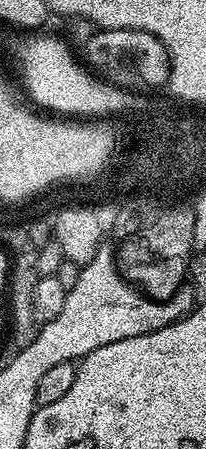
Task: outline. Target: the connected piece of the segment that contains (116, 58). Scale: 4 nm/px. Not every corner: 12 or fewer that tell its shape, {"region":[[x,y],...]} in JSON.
{"region":[[96,28],[86,64],[116,83],[170,82],[171,60],[147,31]]}

